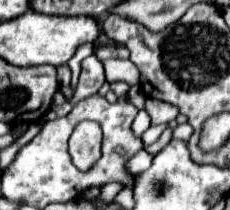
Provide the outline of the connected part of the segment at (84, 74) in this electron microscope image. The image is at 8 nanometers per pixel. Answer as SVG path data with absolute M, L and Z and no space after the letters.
M93 54L89 58L85 58L81 62L81 76L79 76L79 84L75 88L75 94L73 94L73 104L81 102L83 98L87 96L93 96L99 92L99 88L103 86L105 82L105 74L103 74L103 64L99 62L99 58Z

